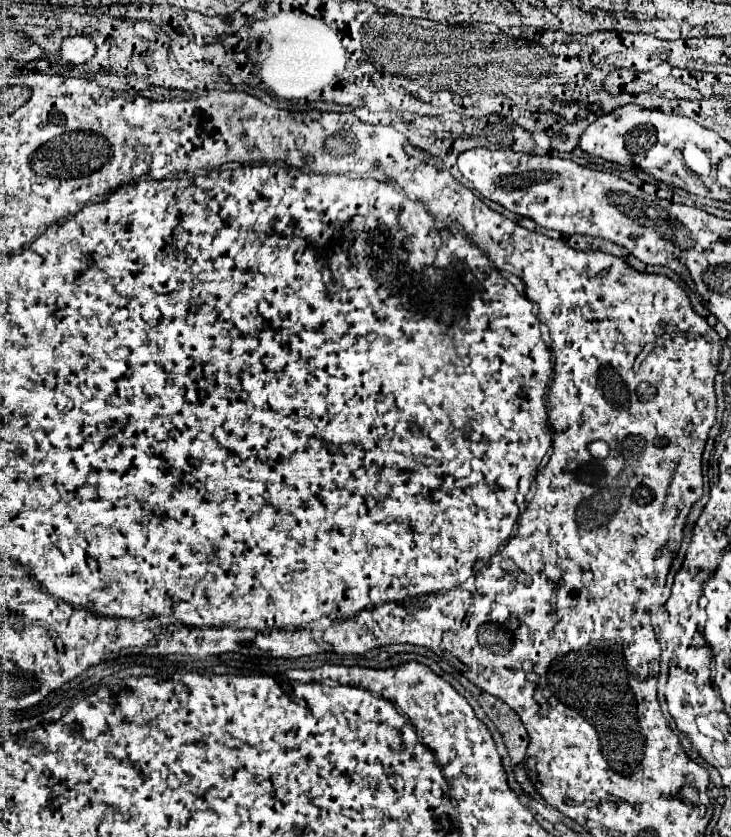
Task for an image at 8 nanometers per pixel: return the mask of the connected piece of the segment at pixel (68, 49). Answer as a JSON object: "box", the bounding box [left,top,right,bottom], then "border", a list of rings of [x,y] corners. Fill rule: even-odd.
{"box":[58,36,94,66],"border":[[[70,36],[62,41],[58,63],[77,66],[94,56],[94,42],[88,36]]]}

